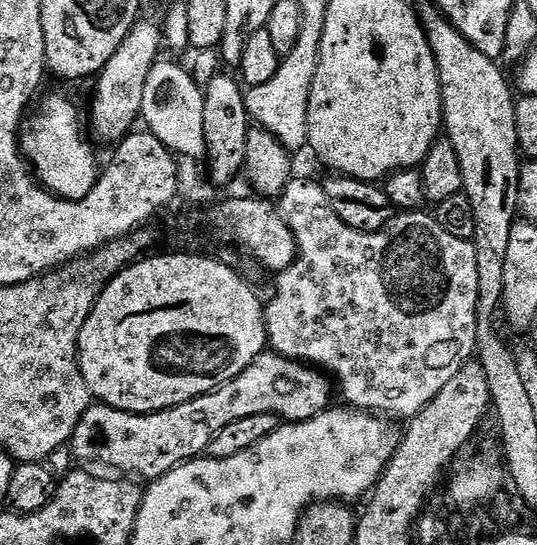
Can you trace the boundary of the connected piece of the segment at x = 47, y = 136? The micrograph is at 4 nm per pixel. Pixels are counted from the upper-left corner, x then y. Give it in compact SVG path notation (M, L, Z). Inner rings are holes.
M44 97L41 98L42 106L25 118L20 130L23 154L38 180L51 193L64 201L79 201L88 195L88 191L92 191L98 181L98 157L82 134L82 117L77 107L66 97Z

